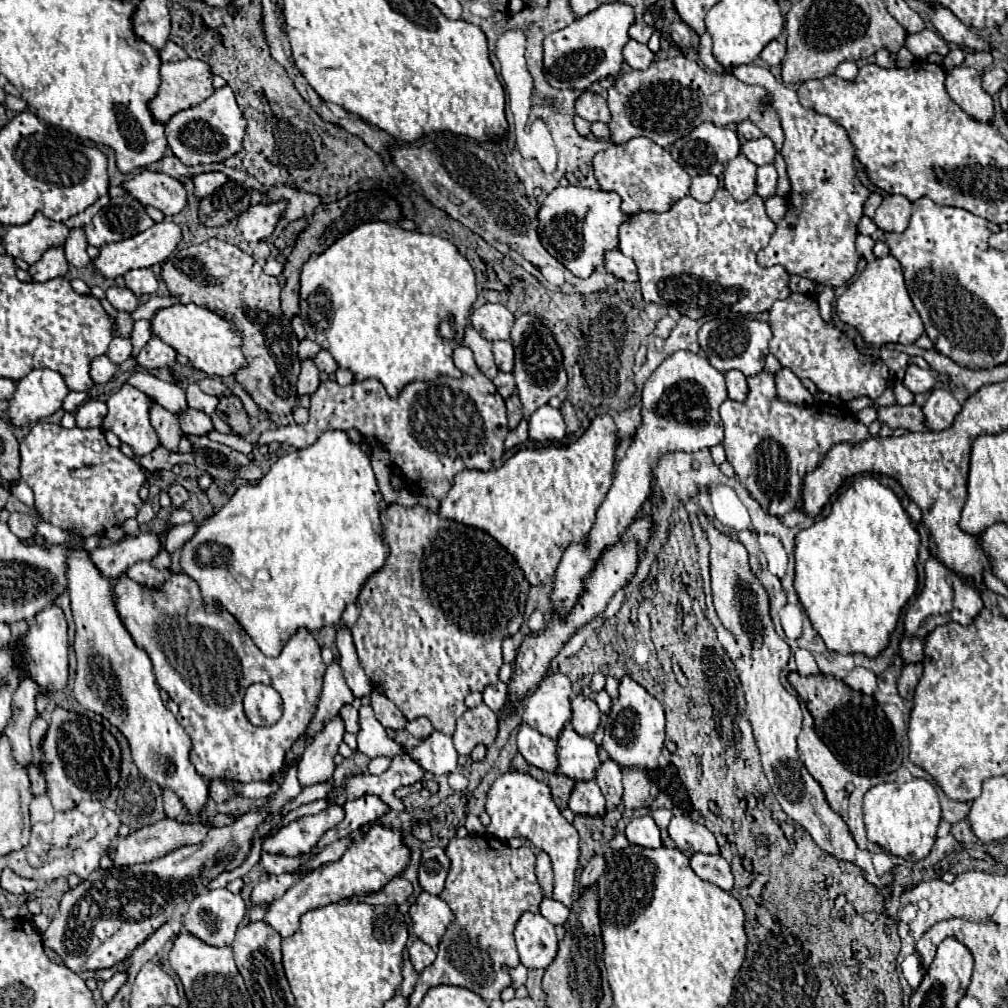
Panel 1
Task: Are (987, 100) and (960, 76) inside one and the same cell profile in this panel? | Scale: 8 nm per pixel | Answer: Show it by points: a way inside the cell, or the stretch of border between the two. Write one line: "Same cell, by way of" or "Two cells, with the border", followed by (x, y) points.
Same cell, by way of (972, 87)

